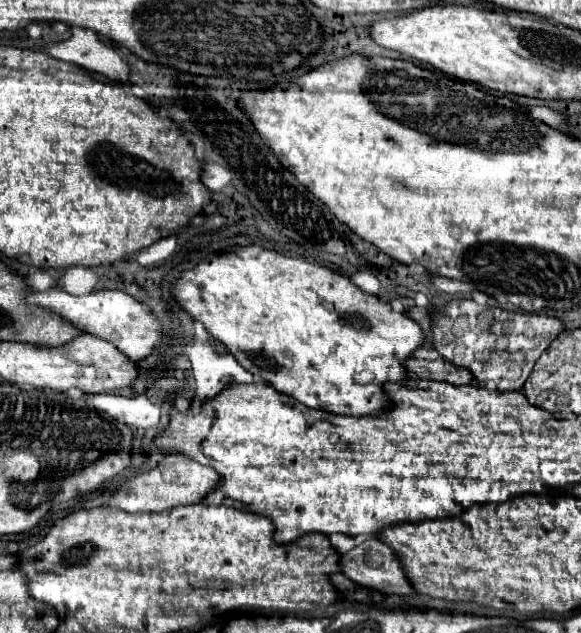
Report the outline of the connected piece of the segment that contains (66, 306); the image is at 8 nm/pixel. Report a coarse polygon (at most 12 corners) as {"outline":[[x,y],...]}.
{"outline":[[121,290],[27,292],[79,332],[131,360],[149,356],[161,324]]}

